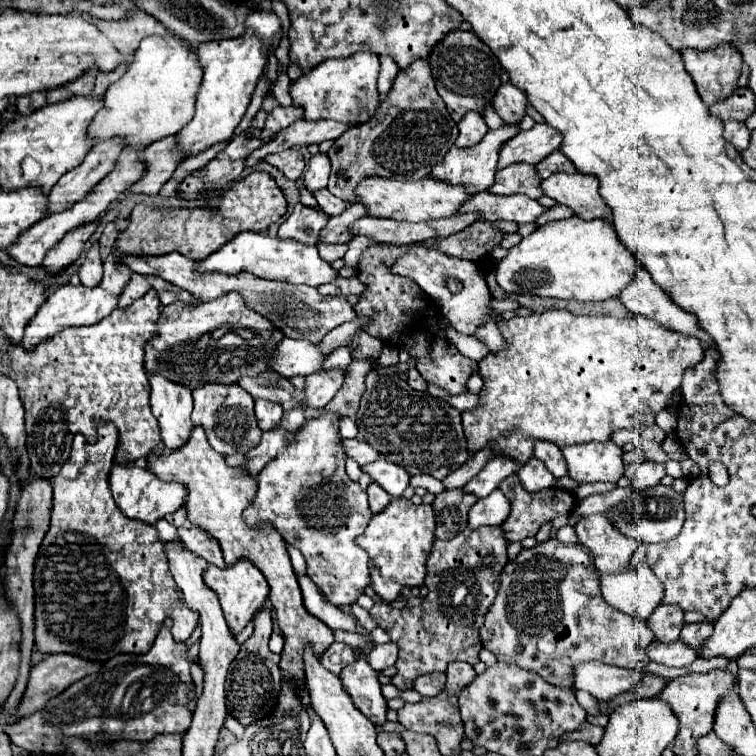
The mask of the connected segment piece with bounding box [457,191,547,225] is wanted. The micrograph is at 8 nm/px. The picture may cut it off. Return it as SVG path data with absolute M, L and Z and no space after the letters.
M487 191L471 197L469 201L459 207L457 213L475 211L485 221L515 221L515 223L535 223L535 219L545 213L547 209L539 205L539 201L523 197L523 195L511 195L511 197L495 197Z

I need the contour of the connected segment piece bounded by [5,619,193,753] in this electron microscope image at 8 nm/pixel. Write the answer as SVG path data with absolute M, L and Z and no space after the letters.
M171 619L163 621L157 639L145 655L117 655L107 661L95 675L77 681L59 697L51 699L41 711L5 725L9 741L25 751L63 751L63 737L115 737L147 743L165 733L185 733L191 725L189 711L189 675L191 661L179 655L179 643L171 637Z

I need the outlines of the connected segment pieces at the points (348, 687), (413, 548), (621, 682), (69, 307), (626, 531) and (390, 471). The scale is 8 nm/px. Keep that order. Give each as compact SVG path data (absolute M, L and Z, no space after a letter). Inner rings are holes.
M357 651L357 661L343 669L341 683L353 705L375 725L381 727L387 723L387 701L381 695L381 683L377 681L377 673L367 665L367 659L361 651Z
M393 499L385 511L375 515L357 545L369 555L369 587L387 603L401 595L403 587L421 587L425 563L435 541L435 513L431 505L413 505L409 499Z
M589 661L575 667L575 689L589 691L601 701L609 701L621 693L633 691L637 685L635 671Z
M113 253L109 255L109 259L105 261L105 275L103 275L103 281L99 287L95 289L87 289L85 285L63 285L59 287L57 291L53 291L45 303L39 307L39 311L35 313L35 317L27 323L25 327L25 335L23 335L23 349L35 349L39 343L55 337L57 333L61 333L63 329L67 327L83 327L83 325L95 325L99 323L101 319L105 319L115 307L117 307L117 299L121 295L121 289L127 281L121 281L121 277L131 277L131 271L127 269L127 265L119 265L113 261ZM117 283L123 283L123 285L117 285Z
M661 483L651 489L645 489L645 491L635 491L625 501L617 503L615 507L609 507L605 511L605 515L621 535L633 537L639 543L669 541L671 537L675 537L675 533L679 533L679 529L683 527L683 521L685 521L681 495L675 493L673 487L665 487Z
M383 457L379 461L361 465L361 471L367 473L377 485L381 485L393 497L399 497L409 487L409 473L399 465L385 461Z

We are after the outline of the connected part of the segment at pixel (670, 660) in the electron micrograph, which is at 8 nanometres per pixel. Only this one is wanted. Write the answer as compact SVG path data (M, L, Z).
M653 641L647 647L647 657L667 667L687 667L697 659L697 653L691 647L683 645L681 641L675 641L673 645L663 645L659 641Z

